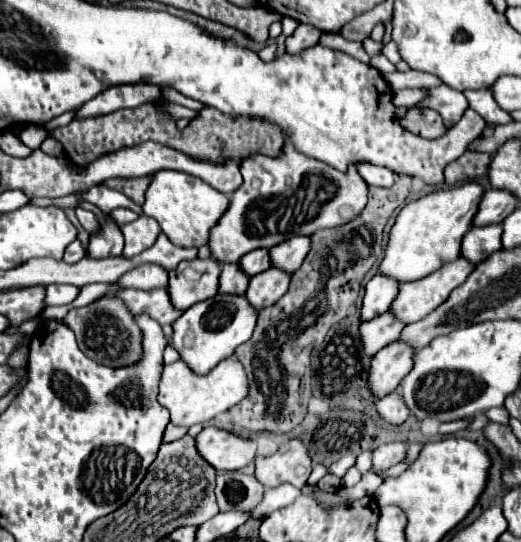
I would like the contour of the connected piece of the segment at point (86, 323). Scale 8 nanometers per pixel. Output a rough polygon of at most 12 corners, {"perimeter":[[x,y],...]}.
{"perimeter":[[116,295],[74,307],[64,323],[96,363],[138,361],[138,325]]}

